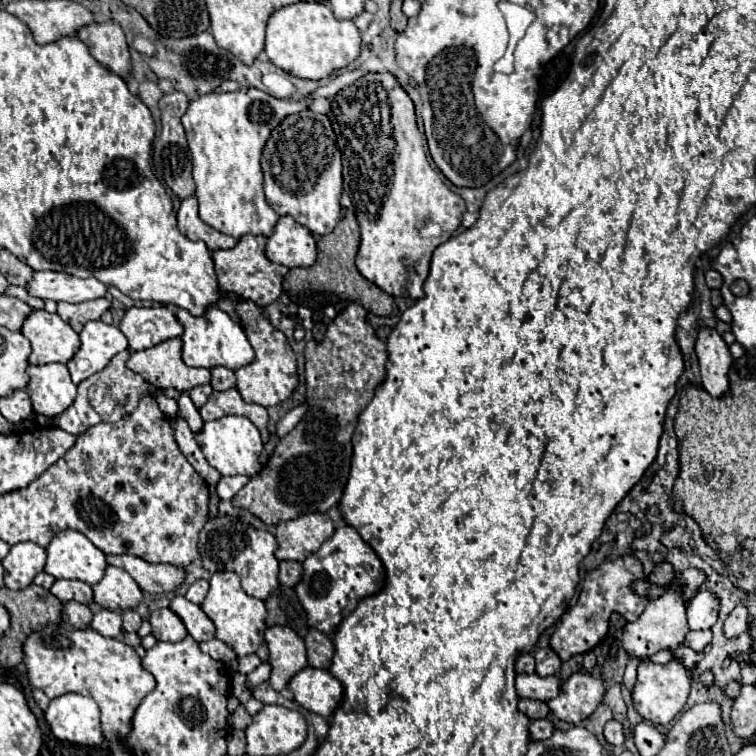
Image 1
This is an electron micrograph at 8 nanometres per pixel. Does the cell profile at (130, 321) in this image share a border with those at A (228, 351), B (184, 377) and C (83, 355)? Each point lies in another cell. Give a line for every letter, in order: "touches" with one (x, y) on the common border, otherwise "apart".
A: touches (181, 323)
B: touches (156, 344)
C: touches (125, 337)

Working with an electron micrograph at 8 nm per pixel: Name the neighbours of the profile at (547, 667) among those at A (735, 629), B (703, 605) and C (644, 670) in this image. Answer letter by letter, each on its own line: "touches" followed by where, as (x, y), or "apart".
A: apart
B: apart
C: apart

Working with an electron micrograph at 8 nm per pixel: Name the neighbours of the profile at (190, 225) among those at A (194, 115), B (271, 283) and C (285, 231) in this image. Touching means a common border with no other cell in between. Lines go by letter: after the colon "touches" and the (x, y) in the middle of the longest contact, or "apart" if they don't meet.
A: touches (209, 224)
B: touches (226, 248)
C: apart

